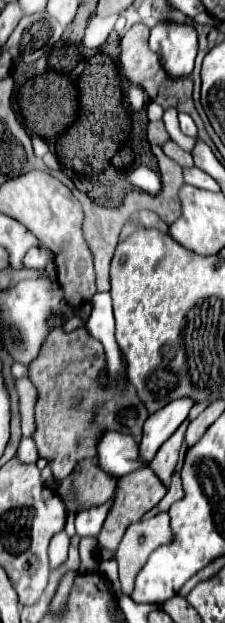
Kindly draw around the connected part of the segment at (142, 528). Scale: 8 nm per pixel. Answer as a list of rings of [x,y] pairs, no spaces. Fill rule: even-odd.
[[[168,511],[158,513],[152,519],[132,523],[126,529],[126,533],[116,549],[122,591],[126,595],[131,595],[134,589],[134,579],[136,579],[138,571],[144,567],[144,563],[148,561],[150,553],[154,549],[158,549],[158,545],[166,545],[170,541],[174,541],[174,533],[170,527]],[[124,585],[130,585],[130,587],[124,587]]]

